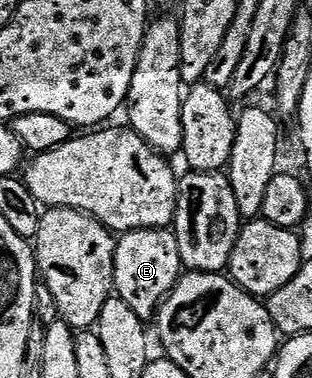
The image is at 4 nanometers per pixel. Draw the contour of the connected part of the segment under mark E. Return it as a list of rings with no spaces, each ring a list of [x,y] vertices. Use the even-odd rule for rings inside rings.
[[[139,229],[124,232],[116,240],[115,265],[113,266],[113,291],[116,298],[127,301],[135,309],[135,317],[152,320],[183,274],[179,241],[169,229]]]

